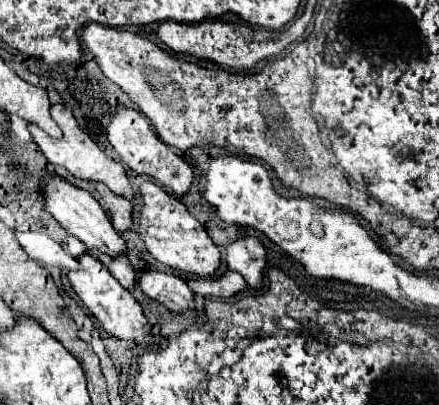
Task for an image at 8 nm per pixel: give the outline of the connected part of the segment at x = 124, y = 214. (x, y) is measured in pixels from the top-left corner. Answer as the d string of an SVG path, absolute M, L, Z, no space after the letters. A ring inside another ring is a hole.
M98 183L96 185L102 201L106 203L108 211L110 211L110 219L114 223L114 229L124 233L132 227L132 203L128 199L122 199L120 195L114 195L106 185Z

